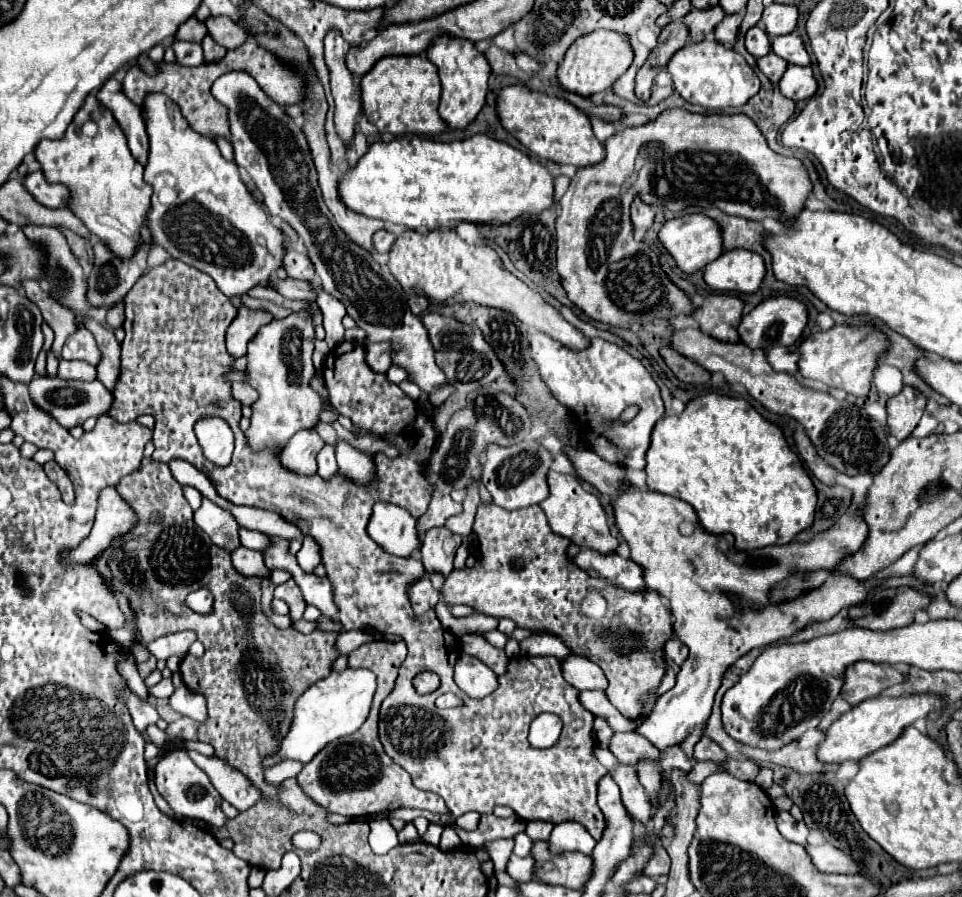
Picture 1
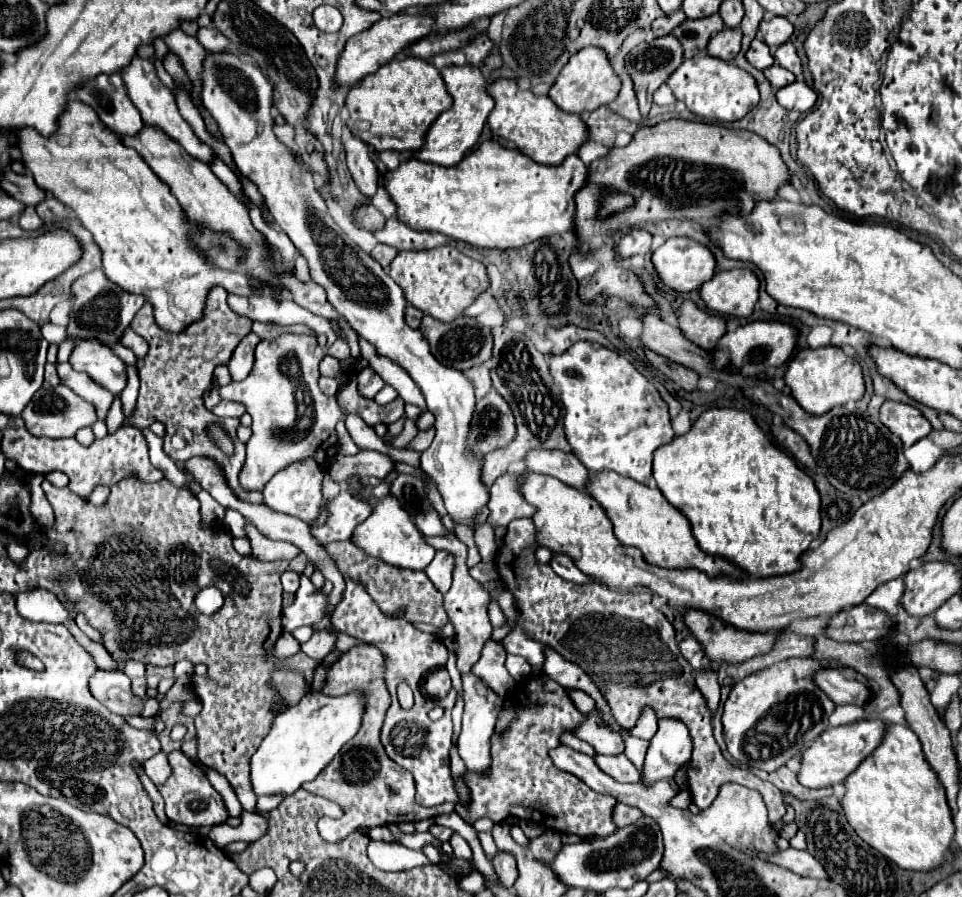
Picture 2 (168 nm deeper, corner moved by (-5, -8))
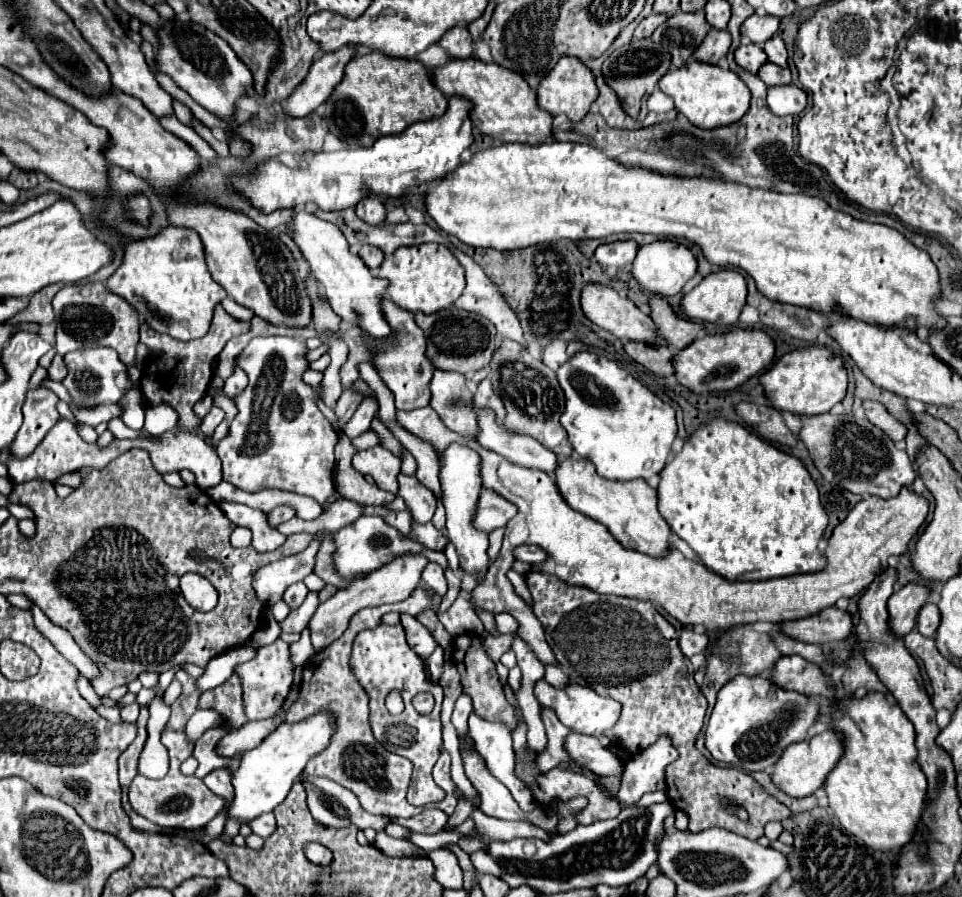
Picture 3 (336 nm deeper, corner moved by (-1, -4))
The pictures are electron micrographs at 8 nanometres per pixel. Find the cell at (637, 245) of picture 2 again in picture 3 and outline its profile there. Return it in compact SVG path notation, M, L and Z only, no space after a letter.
M615 241L615 243L603 243L595 251L595 259L603 267L623 267L625 263L631 263L639 251L637 241Z

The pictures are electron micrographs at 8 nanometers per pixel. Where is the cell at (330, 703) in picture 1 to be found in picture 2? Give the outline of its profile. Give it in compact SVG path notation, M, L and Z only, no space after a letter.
M307 691L305 697L273 721L273 729L263 739L255 755L251 757L251 787L257 797L261 795L291 795L295 793L305 781L313 781L339 753L339 749L355 737L355 731L359 731L363 715L363 695L359 691L353 691L351 695L341 697L327 697L319 691Z

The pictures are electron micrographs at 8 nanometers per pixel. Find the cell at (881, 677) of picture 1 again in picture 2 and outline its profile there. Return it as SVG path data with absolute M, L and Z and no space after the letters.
M825 667L813 675L813 683L829 695L835 705L863 705L869 699L869 687L855 677L855 671L847 667Z

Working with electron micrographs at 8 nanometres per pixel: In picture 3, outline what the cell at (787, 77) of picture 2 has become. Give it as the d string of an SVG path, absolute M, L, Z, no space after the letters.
M765 63L759 73L757 73L765 85L789 85L791 83L791 69L783 69L779 65L773 65L773 63Z

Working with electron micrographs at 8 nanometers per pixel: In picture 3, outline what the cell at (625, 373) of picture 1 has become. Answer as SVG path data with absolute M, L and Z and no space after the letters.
M579 351L569 357L557 369L557 379L565 393L565 413L561 415L561 425L569 435L569 443L583 459L597 467L601 477L619 481L637 477L649 479L663 469L677 435L675 411L667 403L663 403L655 393L651 393L633 375L629 375L619 363L593 351Z

